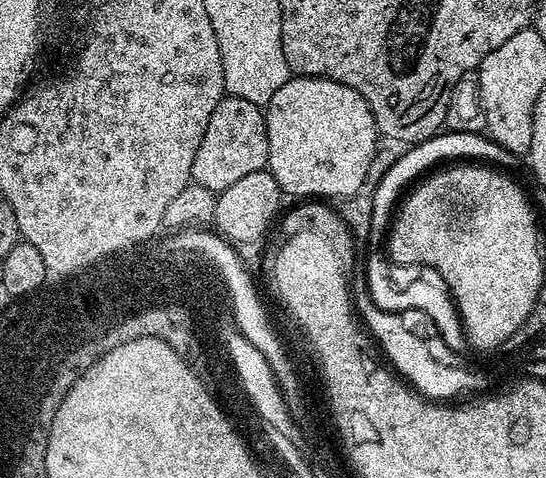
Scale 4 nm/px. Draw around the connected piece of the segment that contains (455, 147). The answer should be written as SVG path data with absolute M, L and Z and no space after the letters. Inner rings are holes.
M453 131L441 132L433 137L412 145L403 156L399 158L387 170L386 176L383 176L379 182L379 186L375 190L375 196L372 197L371 210L371 227L368 233L368 239L376 239L379 234L384 235L390 224L392 223L393 215L402 197L401 192L419 177L440 165L441 161L447 160L451 162L454 160L478 160L481 162L488 162L492 165L501 166L515 166L521 162L520 157L503 148L498 142L494 141L484 133L455 133ZM398 200L398 202L397 202ZM397 202L397 203L396 203Z

